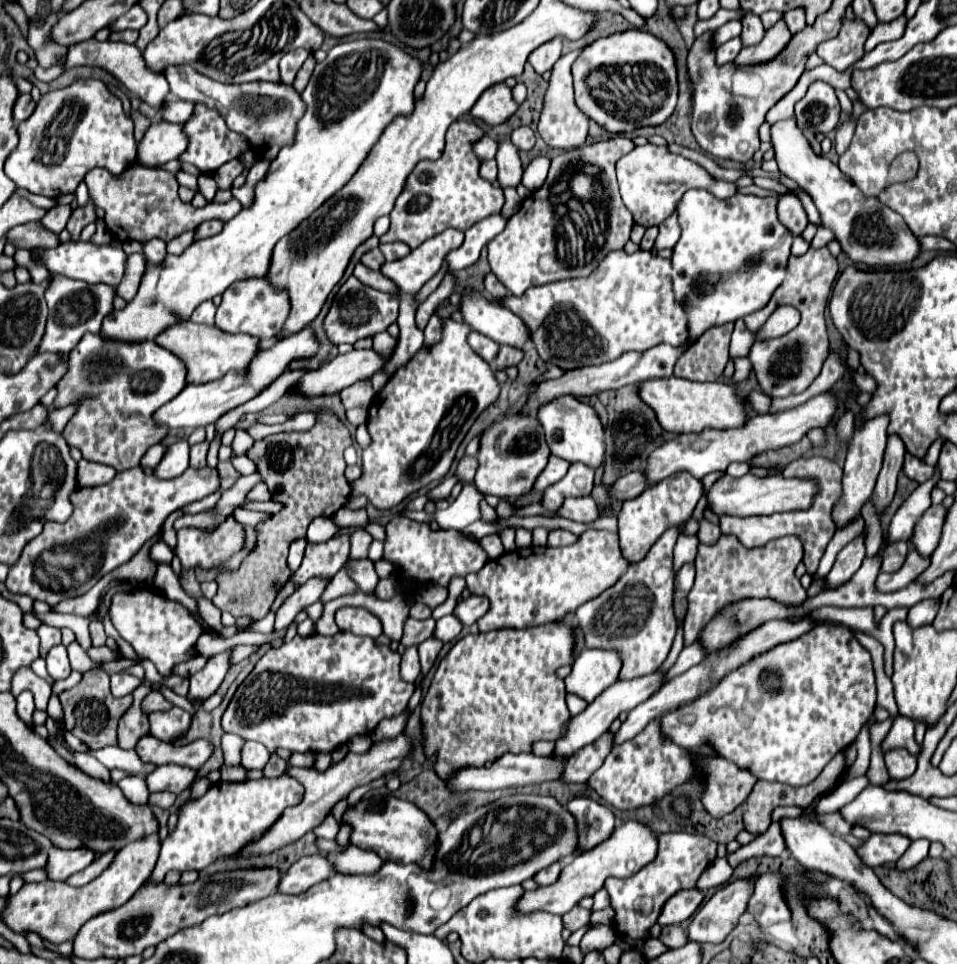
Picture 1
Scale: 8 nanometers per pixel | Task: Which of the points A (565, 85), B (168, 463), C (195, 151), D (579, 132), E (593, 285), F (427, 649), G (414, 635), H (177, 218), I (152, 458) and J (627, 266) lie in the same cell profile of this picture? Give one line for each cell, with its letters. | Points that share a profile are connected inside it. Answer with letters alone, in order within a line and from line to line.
A D
B
C
E J
F
G
H
I

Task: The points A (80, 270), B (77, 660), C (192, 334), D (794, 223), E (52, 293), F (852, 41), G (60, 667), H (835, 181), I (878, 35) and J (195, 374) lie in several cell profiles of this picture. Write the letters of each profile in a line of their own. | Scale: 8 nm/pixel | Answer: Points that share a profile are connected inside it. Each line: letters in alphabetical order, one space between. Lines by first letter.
A
B
C J
D
E
F
G
H
I

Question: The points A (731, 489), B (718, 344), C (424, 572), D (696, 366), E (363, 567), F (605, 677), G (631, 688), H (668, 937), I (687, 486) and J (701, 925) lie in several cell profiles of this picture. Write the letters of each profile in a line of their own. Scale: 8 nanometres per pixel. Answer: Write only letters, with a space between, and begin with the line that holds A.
A
B D
C
E
F
G
H
I
J

